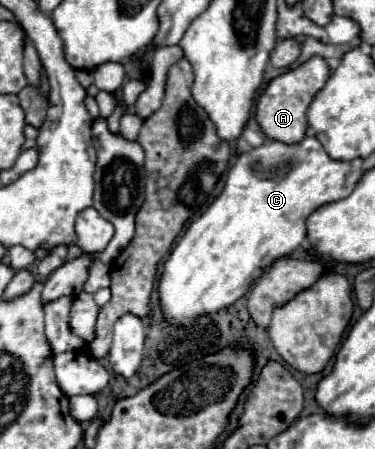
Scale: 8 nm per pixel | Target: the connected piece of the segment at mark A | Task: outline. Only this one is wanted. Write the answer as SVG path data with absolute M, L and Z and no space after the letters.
M313 56L307 62L303 62L301 66L283 72L281 76L273 78L267 88L261 92L257 106L255 106L255 120L261 126L261 130L265 132L267 138L283 142L283 144L297 144L305 138L305 130L307 130L307 118L305 118L305 110L309 106L309 102L315 98L315 94L325 86L327 78L329 78L329 68L325 64L325 60L321 56Z

